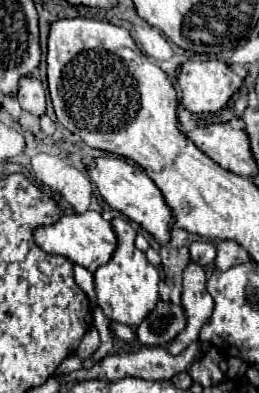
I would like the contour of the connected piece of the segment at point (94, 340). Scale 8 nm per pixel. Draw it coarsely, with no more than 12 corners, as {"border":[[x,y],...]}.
{"border":[[95,327],[83,335],[75,355],[87,359],[99,347]]}

